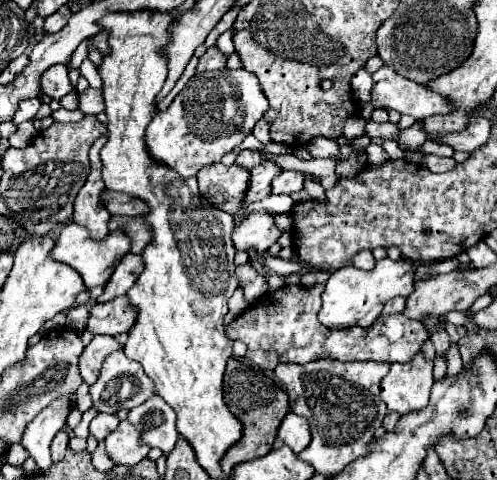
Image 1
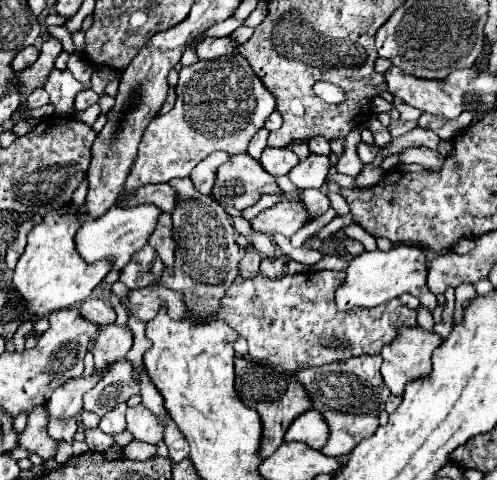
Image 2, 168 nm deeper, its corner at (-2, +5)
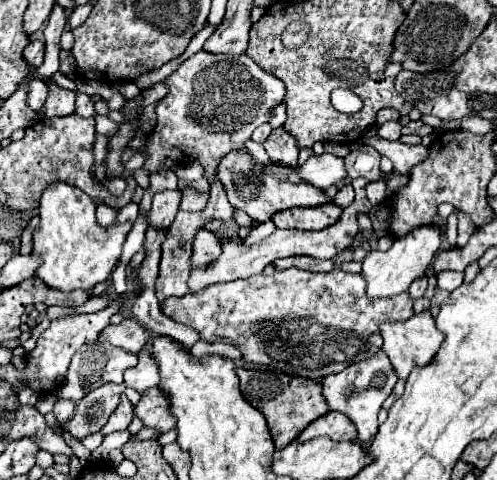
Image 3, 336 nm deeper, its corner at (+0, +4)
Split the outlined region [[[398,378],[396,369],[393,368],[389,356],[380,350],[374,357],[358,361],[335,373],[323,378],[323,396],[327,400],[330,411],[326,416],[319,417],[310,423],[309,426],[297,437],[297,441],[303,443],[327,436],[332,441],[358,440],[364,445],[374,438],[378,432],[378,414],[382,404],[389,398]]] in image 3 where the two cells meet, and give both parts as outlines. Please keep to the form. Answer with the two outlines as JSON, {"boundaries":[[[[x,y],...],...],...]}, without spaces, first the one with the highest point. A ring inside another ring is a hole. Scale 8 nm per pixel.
{"boundaries":[[[[380,350],[374,357],[358,361],[335,373],[323,378],[323,396],[327,400],[330,410],[347,415],[357,428],[358,442],[368,445],[378,432],[378,414],[382,404],[389,398],[398,378],[389,356]]],[[[333,410],[310,423],[297,437],[297,441],[303,443],[321,436],[327,436],[332,441],[358,440],[357,428],[353,421],[347,415]]]]}

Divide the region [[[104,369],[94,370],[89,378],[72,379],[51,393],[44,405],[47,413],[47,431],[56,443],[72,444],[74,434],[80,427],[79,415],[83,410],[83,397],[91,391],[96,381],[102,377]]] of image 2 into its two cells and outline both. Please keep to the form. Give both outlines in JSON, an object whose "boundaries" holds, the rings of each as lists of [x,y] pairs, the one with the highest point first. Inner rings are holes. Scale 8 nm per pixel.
{"boundaries":[[[[104,369],[94,370],[89,378],[72,379],[51,393],[51,397],[44,405],[48,422],[79,418],[83,410],[83,397],[91,391],[96,381],[102,377]]],[[[70,418],[67,420],[53,420],[48,423],[47,431],[50,438],[55,440],[56,443],[68,442],[72,444],[74,441],[74,434],[80,427],[79,418]]]]}

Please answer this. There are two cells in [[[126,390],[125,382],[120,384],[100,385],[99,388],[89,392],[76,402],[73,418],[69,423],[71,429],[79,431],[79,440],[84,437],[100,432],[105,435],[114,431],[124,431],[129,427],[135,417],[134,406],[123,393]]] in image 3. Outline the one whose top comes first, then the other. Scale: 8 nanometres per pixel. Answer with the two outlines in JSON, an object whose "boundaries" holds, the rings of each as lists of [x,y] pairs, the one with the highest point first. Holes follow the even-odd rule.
{"boundaries":[[[[124,381],[120,384],[106,383],[76,402],[74,415],[69,423],[79,423],[79,425],[69,425],[69,427],[79,431],[78,441],[81,442],[84,437],[101,432],[110,415],[119,406],[121,395],[125,390]]],[[[125,394],[121,395],[119,406],[116,407],[113,414],[110,415],[109,421],[106,423],[104,428],[101,429],[103,436],[114,433],[114,431],[124,431],[129,427],[131,420],[135,417],[134,406],[131,405],[129,399]]]]}

